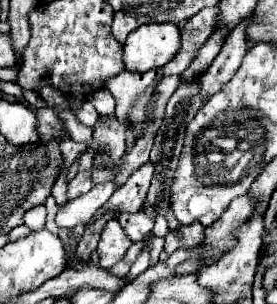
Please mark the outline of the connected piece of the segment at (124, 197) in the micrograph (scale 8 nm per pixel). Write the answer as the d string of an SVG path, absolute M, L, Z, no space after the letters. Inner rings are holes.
M146 161L142 167L138 167L138 169L128 177L128 181L126 181L122 187L116 189L114 195L96 211L94 219L96 219L98 215L102 215L102 211L108 211L110 207L116 209L116 215L122 213L122 211L138 211L138 209L142 209L142 203L144 203L144 199L146 199L146 193L148 193L152 175L154 175L154 163L152 163L152 161Z

